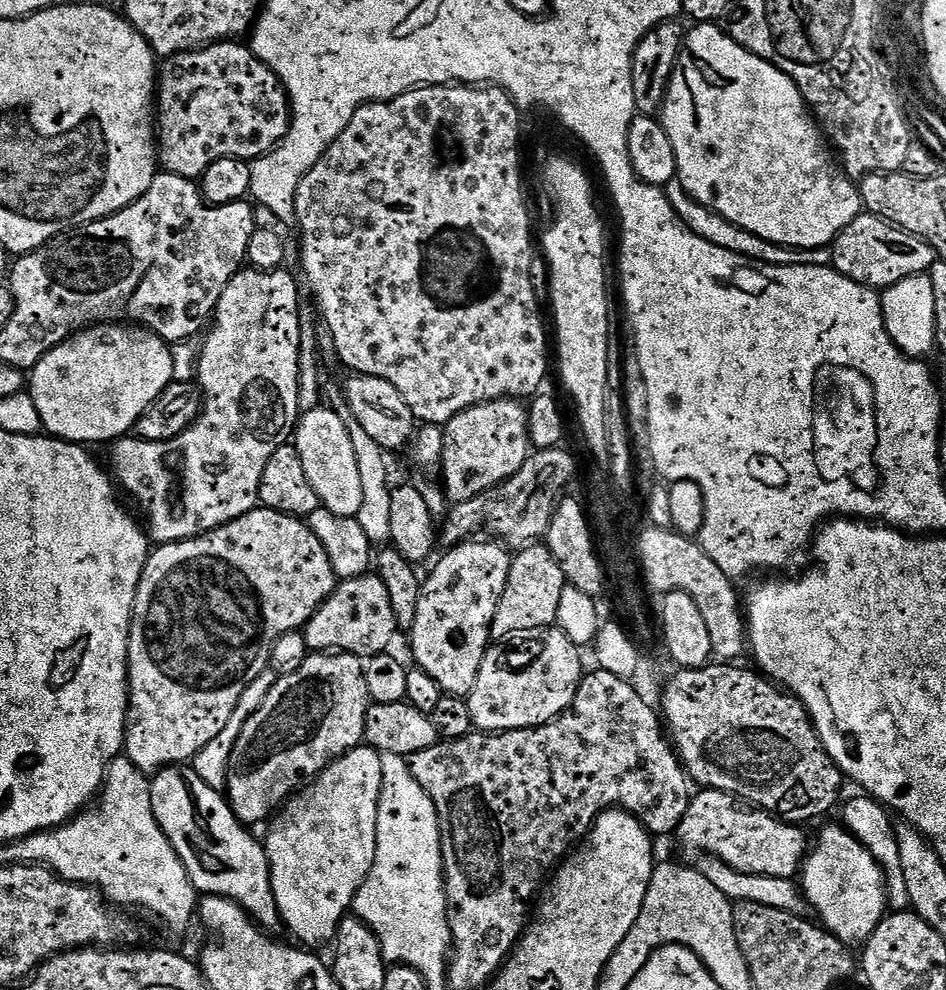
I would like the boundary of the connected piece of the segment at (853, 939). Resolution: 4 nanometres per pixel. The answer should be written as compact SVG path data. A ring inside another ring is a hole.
M844 826L821 830L820 837L814 840L814 847L807 853L798 884L807 907L816 911L815 919L824 931L846 945L863 945L886 915L888 896L885 892L884 872Z

